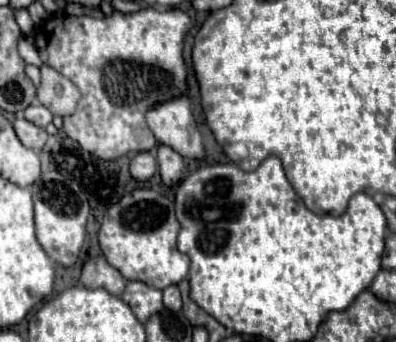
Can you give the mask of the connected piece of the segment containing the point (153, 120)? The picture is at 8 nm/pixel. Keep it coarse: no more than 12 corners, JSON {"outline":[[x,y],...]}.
{"outline":[[184,96],[148,112],[158,144],[204,158],[202,134]]}

